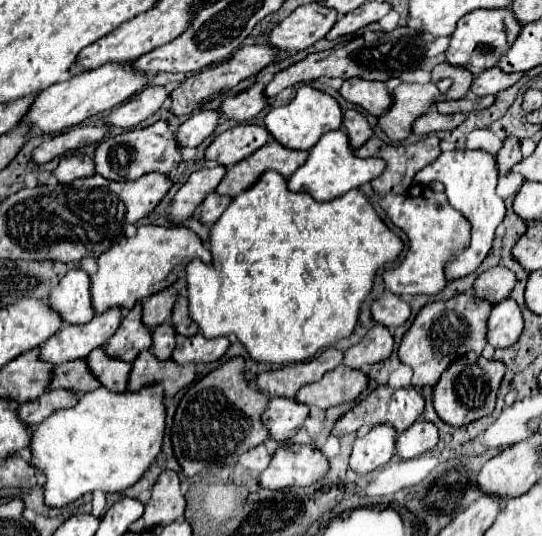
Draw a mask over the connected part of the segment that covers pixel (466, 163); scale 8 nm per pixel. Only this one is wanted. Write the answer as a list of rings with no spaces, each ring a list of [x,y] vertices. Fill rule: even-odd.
[[[452,150],[452,152],[442,152],[432,164],[422,168],[414,182],[416,184],[428,184],[428,182],[442,182],[444,184],[444,194],[454,210],[458,210],[472,226],[472,236],[470,244],[454,258],[450,258],[444,266],[446,280],[458,280],[466,274],[472,274],[482,260],[486,258],[488,250],[492,248],[494,240],[494,230],[496,226],[504,220],[506,206],[504,200],[496,194],[496,180],[498,180],[498,168],[494,164],[494,156],[482,150]]]

